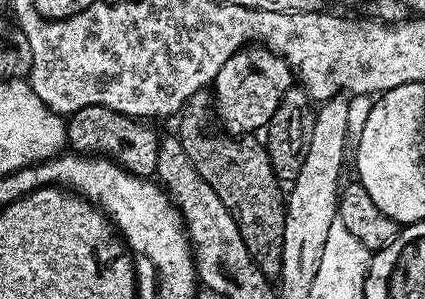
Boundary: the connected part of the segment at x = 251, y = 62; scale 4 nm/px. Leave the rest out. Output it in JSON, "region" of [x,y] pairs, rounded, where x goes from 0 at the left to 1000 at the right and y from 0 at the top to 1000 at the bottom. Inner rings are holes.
{"region":[[[586,147],[551,174],[522,227],[508,234],[504,278],[504,381],[529,438],[548,455],[593,455],[619,438],[645,388],[664,321],[689,298],[687,231],[642,167]]]}

